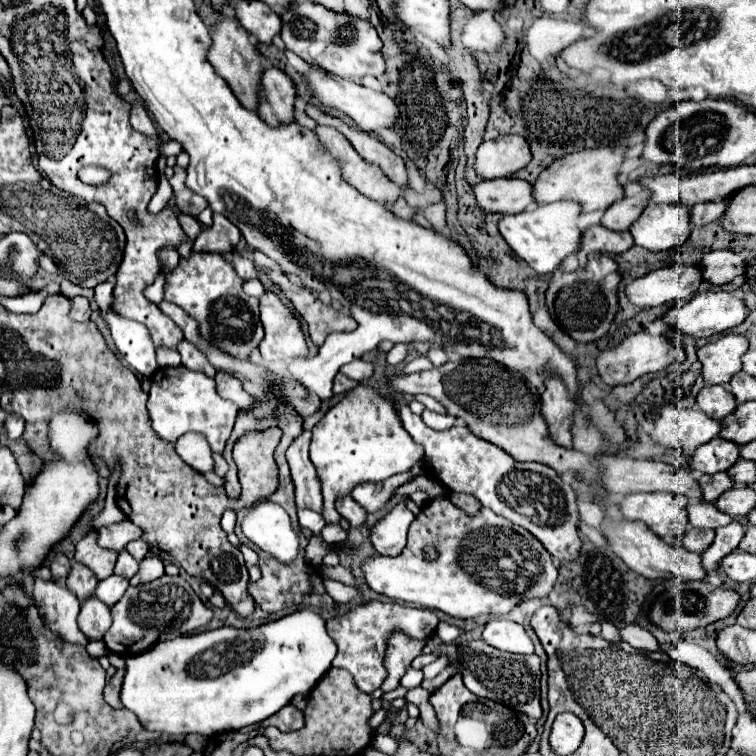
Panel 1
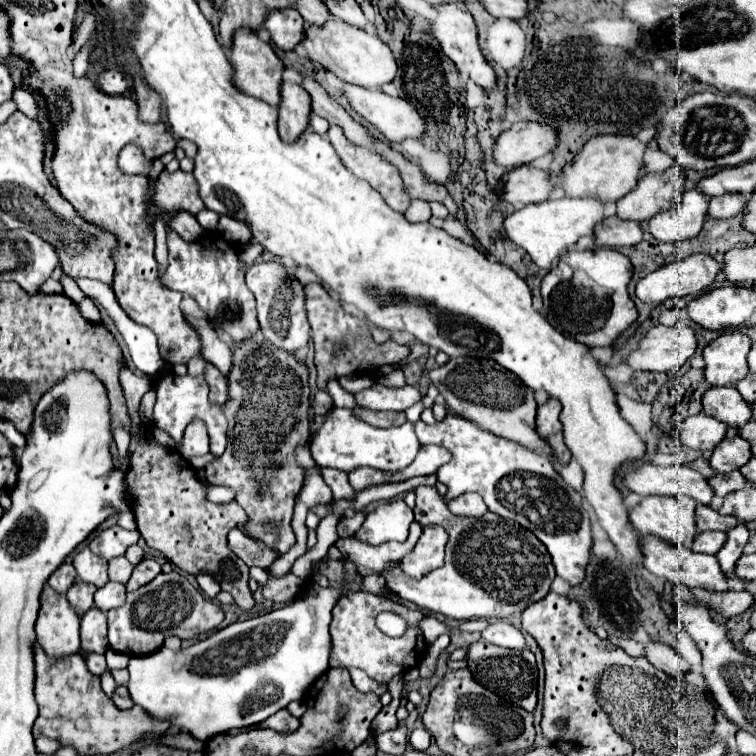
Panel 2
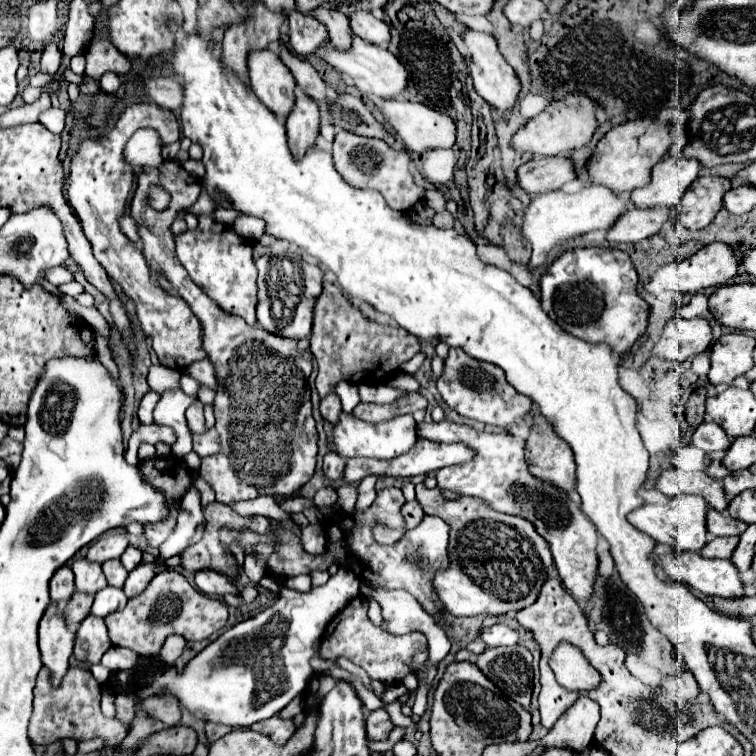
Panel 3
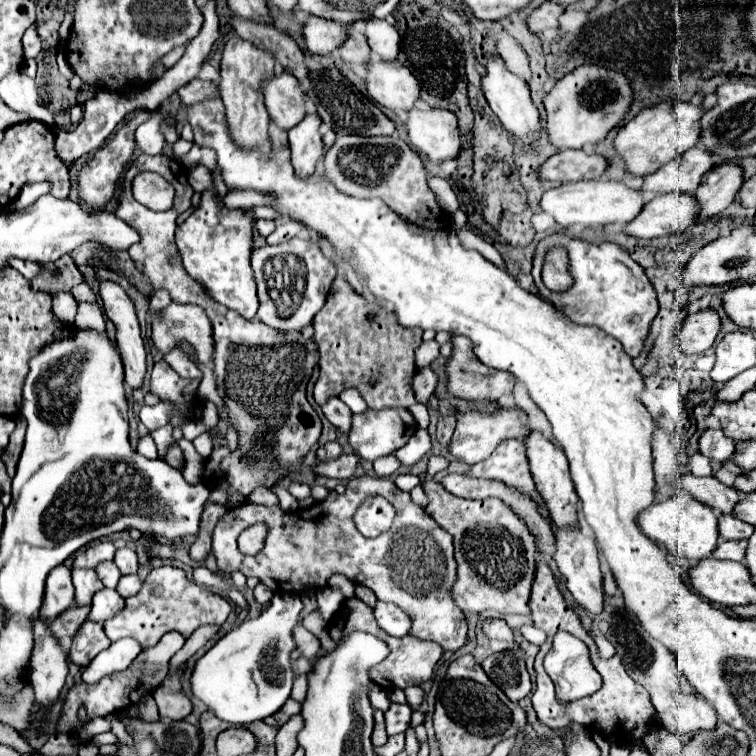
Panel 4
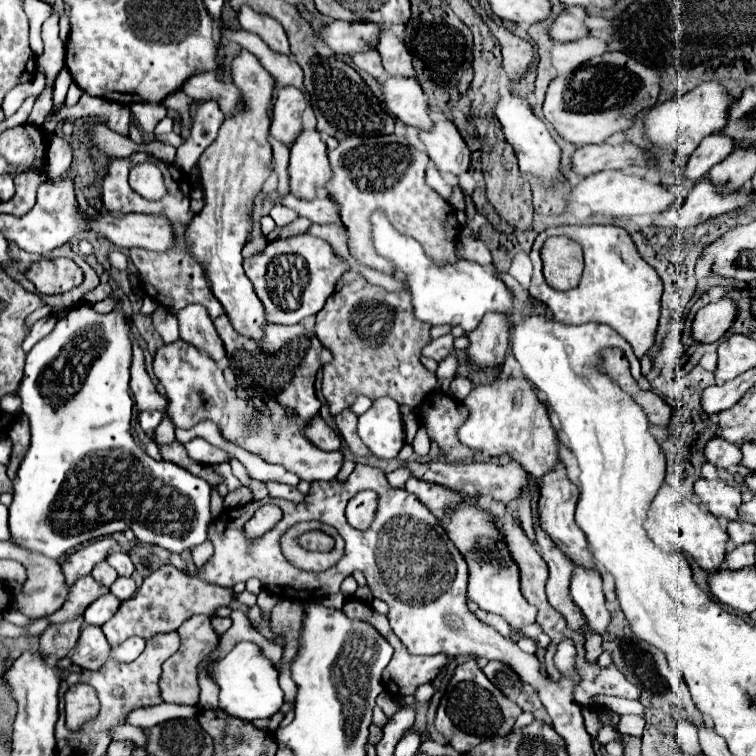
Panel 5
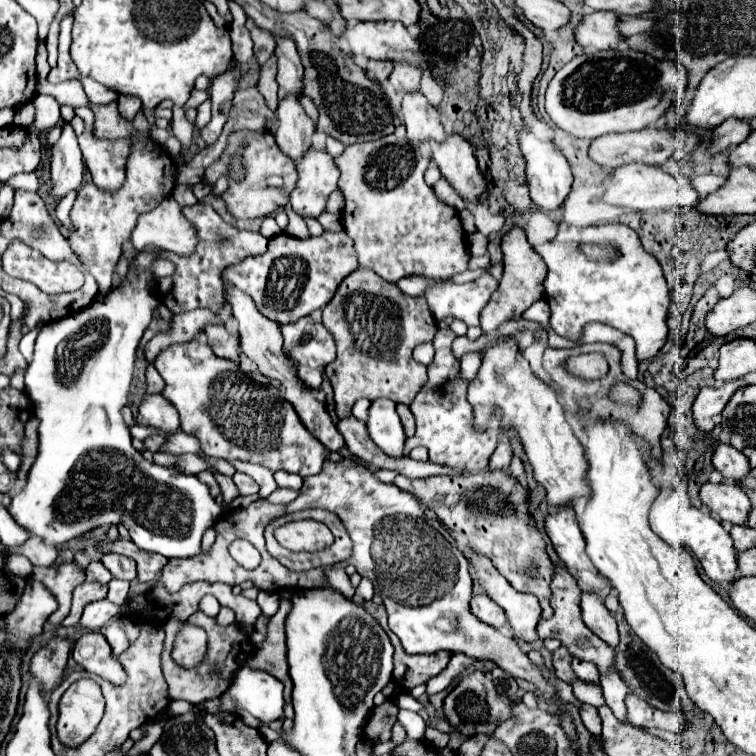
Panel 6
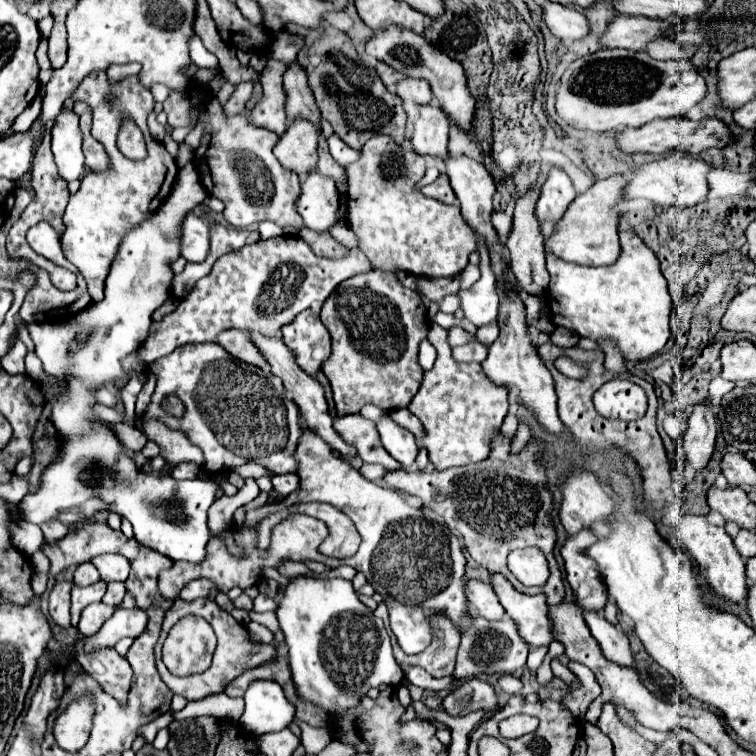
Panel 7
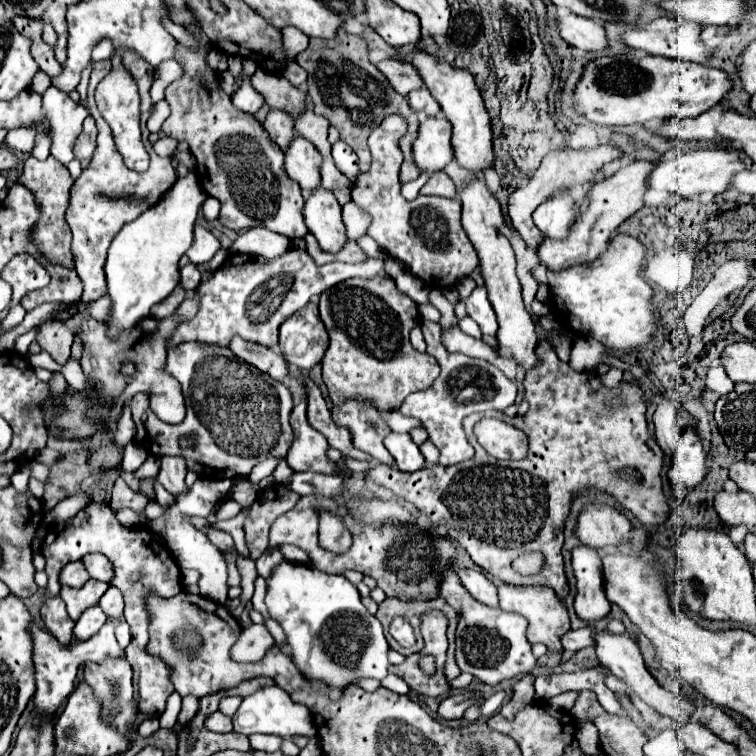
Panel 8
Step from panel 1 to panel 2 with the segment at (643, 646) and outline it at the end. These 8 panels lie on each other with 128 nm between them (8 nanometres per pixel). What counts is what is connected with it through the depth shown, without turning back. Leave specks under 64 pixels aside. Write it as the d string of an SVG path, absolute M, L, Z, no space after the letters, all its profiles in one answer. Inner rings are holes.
M648 642L644 646L644 656L658 668L658 670L664 670L666 674L672 674L674 678L682 680L684 674L690 670L690 666L686 664L686 660L676 652L672 650L670 646L666 644L656 644L656 642Z

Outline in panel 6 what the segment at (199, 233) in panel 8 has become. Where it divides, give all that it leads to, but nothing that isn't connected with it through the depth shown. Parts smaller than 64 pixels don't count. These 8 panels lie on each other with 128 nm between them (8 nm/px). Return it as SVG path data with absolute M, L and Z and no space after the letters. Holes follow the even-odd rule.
M168 196L152 212L138 216L138 224L132 230L130 240L138 252L146 248L158 248L178 256L188 256L196 246L196 230L182 216L180 204Z

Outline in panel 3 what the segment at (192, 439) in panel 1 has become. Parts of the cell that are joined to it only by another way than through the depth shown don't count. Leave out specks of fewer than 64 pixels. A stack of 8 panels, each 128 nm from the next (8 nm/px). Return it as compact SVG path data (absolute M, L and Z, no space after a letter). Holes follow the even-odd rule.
M194 402L194 404L186 410L186 420L188 420L188 428L190 428L192 434L202 434L202 432L206 432L204 414L202 414L202 402Z

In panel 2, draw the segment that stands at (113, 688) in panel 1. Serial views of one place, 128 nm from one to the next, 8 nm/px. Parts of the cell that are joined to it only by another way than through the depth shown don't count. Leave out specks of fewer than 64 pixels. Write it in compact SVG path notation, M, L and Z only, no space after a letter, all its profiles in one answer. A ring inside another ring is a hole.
M118 686L112 694L112 702L118 706L118 708L132 708L132 700L130 700L130 694L126 690L126 686Z

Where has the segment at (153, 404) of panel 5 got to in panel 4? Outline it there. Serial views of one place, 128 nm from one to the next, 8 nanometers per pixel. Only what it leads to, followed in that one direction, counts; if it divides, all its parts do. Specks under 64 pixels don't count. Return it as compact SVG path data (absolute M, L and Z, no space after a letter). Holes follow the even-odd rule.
M98 278L98 282L104 312L116 326L116 342L124 364L126 382L132 388L138 388L146 372L146 348L136 320L134 304L118 284L104 278Z

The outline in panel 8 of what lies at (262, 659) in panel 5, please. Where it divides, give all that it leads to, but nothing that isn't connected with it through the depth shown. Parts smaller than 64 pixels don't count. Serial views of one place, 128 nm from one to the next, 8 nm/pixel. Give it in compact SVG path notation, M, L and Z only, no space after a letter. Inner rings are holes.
M264 686L260 690L256 690L254 694L246 696L238 708L238 712L232 718L234 724L234 732L240 734L278 734L278 736L294 736L294 734L302 734L308 738L316 736L316 726L312 720L312 714L306 706L296 704L290 700L288 692L284 692L280 686Z

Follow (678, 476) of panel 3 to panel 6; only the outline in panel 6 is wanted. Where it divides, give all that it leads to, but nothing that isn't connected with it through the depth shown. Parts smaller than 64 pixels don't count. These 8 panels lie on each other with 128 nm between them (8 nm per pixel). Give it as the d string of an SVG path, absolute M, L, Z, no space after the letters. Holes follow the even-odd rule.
M706 482L700 488L700 500L720 520L728 520L732 524L744 524L746 522L746 516L750 510L750 500L742 492L742 488L736 484Z

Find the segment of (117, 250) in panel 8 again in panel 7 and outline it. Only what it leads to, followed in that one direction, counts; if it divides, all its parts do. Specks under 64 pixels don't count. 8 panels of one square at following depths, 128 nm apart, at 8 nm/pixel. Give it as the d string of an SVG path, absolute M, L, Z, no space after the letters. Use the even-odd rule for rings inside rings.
M186 164L170 192L170 198L160 206L158 212L154 212L148 220L138 224L120 244L118 256L112 262L110 274L106 278L106 290L104 298L100 302L90 304L84 312L78 312L72 320L60 322L60 324L30 324L30 336L36 346L36 356L42 360L42 368L46 374L60 378L66 382L66 388L48 384L46 380L38 380L44 388L44 398L52 406L50 422L58 432L60 448L58 456L44 468L40 476L40 484L32 488L20 502L18 502L18 512L22 520L28 520L32 524L46 524L50 520L60 520L66 526L78 524L84 518L90 518L92 514L82 512L82 494L88 498L100 498L102 508L108 512L116 512L120 518L130 520L134 528L134 538L140 540L146 548L152 548L172 560L188 560L188 562L202 562L206 556L206 544L208 538L212 536L208 532L206 520L208 520L208 508L214 502L214 494L218 490L218 484L214 480L174 480L168 474L154 474L154 472L144 472L136 468L134 458L126 454L126 448L122 446L120 438L116 436L114 428L108 424L100 422L100 416L96 414L94 406L98 404L94 392L102 386L116 386L116 382L124 376L124 366L122 358L132 354L142 346L142 342L148 336L150 324L152 324L152 312L160 308L168 296L170 296L170 280L172 280L172 270L170 264L180 256L180 224L186 214L202 200L206 198L206 188L200 182L200 174L194 164Z

